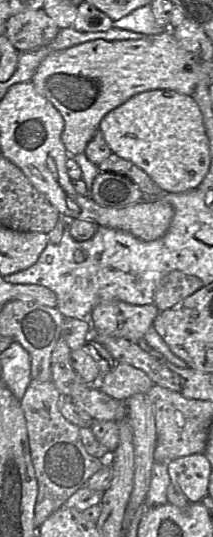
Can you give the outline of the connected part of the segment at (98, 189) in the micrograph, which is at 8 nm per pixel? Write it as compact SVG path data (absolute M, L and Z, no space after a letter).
M100 172L92 183L90 198L109 208L124 208L143 200L145 195L124 175Z

